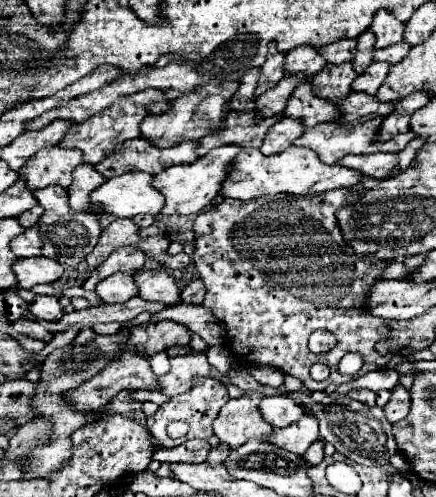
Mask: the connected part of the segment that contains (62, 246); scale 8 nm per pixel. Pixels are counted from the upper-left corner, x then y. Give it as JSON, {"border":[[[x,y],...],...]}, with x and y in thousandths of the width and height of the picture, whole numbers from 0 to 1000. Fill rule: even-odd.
{"border":[[[108,374],[99,382],[76,382],[89,410],[103,419],[99,435],[89,439],[89,471],[99,483],[99,515],[126,519],[144,535],[177,535],[195,523],[195,515],[218,499],[232,475],[232,443],[227,431],[209,427],[172,427],[158,419],[154,382],[140,374]]]}

